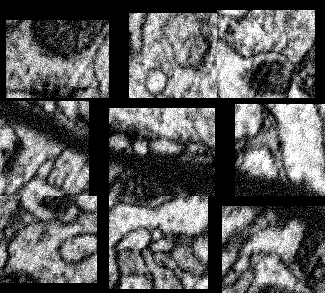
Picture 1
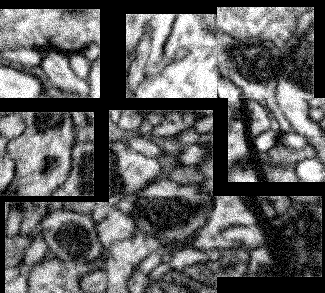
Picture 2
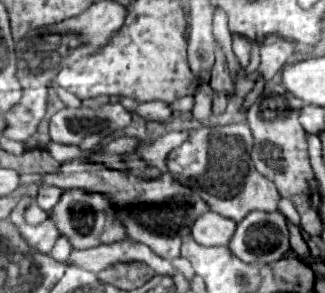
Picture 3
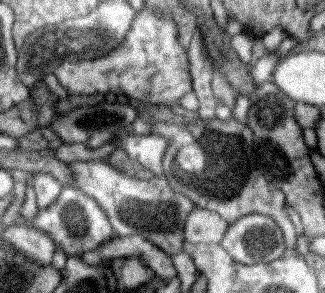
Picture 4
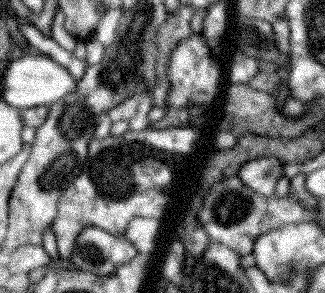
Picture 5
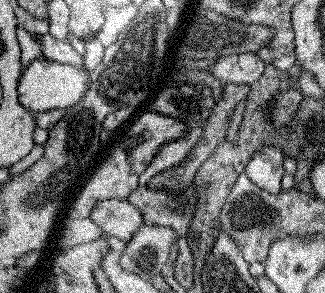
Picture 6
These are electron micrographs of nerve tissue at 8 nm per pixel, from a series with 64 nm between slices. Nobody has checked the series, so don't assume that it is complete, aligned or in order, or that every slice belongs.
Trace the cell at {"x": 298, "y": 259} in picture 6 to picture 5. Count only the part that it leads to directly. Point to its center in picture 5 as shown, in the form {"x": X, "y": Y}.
{"x": 301, "y": 245}

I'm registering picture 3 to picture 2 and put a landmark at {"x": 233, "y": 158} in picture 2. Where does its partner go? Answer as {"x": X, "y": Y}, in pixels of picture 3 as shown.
{"x": 116, "y": 175}

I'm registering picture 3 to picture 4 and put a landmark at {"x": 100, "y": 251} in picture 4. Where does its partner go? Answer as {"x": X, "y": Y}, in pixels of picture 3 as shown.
{"x": 100, "y": 251}

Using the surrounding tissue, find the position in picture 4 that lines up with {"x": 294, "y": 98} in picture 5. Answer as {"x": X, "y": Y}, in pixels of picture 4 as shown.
{"x": 18, "y": 103}

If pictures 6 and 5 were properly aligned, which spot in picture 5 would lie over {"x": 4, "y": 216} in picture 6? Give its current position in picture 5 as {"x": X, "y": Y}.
{"x": 0, "y": 213}

